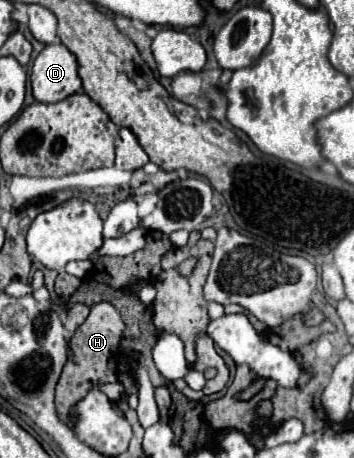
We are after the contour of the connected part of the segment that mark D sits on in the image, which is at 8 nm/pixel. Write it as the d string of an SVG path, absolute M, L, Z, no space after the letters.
M63 44L45 46L33 62L31 92L37 102L59 102L81 90L77 60Z

